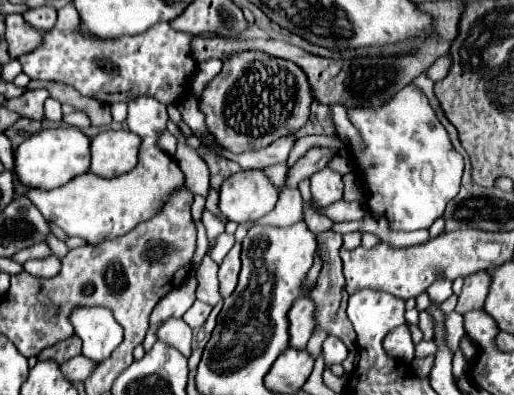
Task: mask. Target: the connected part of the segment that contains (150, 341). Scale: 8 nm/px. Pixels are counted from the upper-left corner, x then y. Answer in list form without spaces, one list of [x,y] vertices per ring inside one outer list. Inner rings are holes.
[[[194,271],[190,273],[190,277],[180,285],[176,287],[176,291],[170,291],[152,311],[150,315],[150,331],[146,333],[146,339],[144,339],[144,349],[150,351],[152,345],[156,343],[156,327],[164,321],[164,319],[170,319],[170,317],[182,317],[190,307],[192,303],[196,301],[196,277],[194,277]]]

